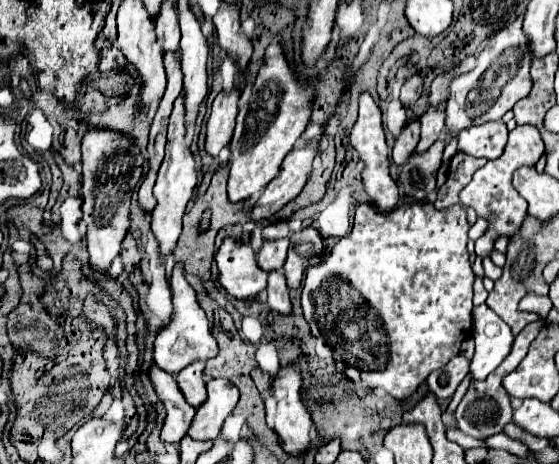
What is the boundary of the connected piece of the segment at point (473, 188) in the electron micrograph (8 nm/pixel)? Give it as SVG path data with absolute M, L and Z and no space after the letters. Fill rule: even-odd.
M523 124L523 126L515 126L515 130L509 132L509 142L503 150L503 154L495 160L489 160L483 168L479 168L473 174L473 180L461 190L459 198L463 206L471 206L479 218L485 218L489 222L485 234L475 242L475 254L479 258L485 258L493 252L493 244L499 236L507 236L511 238L513 234L519 232L525 216L527 216L527 202L525 198L519 196L519 192L513 188L511 178L513 172L521 166L535 166L537 160L543 156L543 140L539 134L537 126L531 124Z

